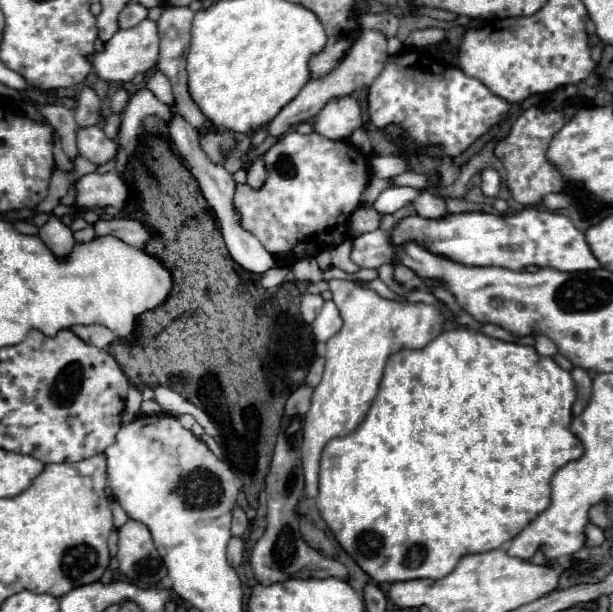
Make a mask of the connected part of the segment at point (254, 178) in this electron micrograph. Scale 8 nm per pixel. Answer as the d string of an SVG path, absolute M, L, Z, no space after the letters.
M257 157L247 169L247 185L251 189L261 189L265 185L265 179L267 179L267 173L263 167L263 157Z

